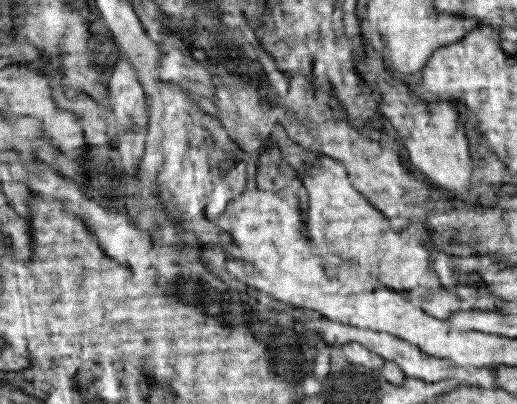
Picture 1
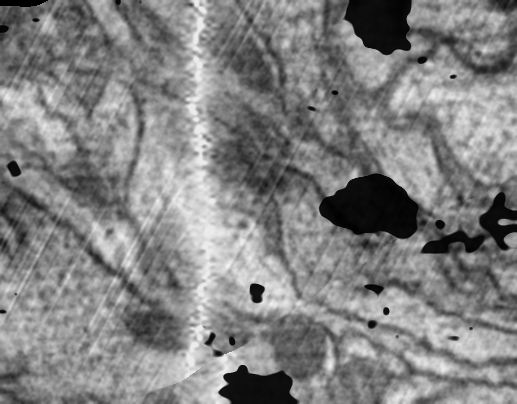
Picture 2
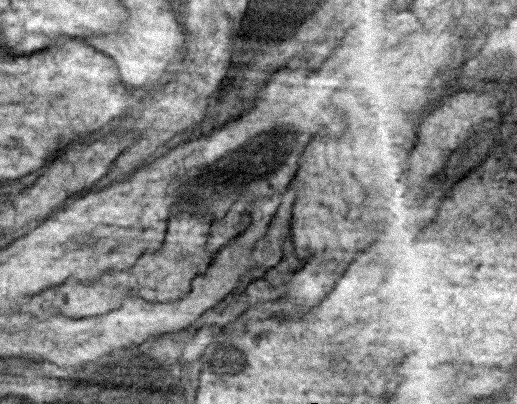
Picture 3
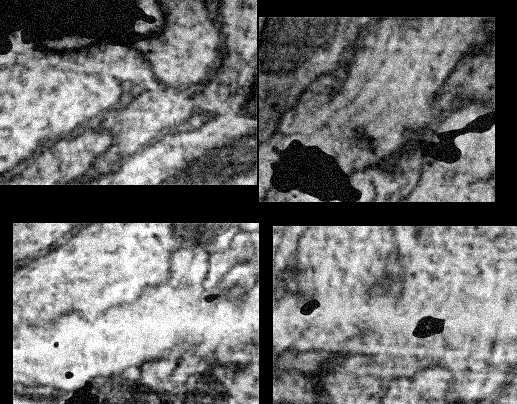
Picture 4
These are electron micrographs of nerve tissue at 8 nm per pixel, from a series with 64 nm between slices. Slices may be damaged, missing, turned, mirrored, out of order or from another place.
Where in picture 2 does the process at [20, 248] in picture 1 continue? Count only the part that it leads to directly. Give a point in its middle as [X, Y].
[0, 229]

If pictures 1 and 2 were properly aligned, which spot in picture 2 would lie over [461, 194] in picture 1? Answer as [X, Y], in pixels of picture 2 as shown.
[431, 208]

